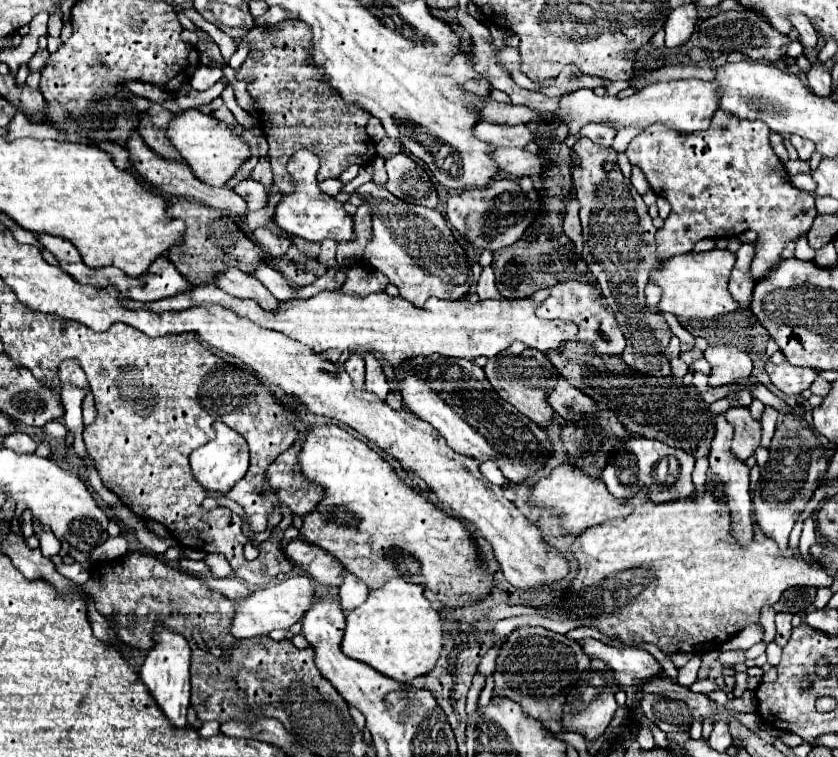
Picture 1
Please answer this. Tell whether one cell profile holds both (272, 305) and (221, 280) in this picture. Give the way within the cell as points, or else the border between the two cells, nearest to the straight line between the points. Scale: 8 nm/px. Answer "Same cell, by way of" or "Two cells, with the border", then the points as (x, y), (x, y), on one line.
Same cell, by way of (244, 289)

